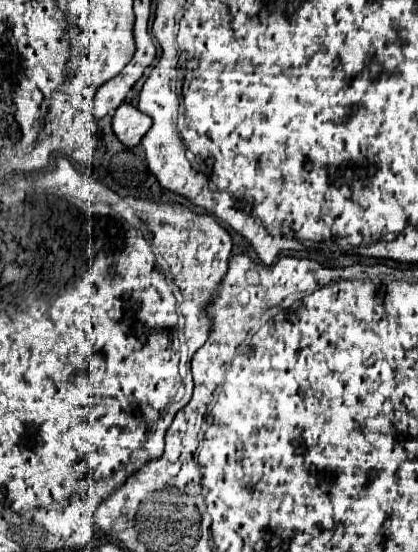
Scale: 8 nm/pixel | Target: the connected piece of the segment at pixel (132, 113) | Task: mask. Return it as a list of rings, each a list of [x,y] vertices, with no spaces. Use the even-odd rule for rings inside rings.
[[[122,104],[116,110],[114,122],[112,122],[112,128],[114,128],[116,138],[126,148],[138,146],[150,126],[152,126],[152,120],[146,114],[142,114],[138,108],[130,106],[130,104]]]

